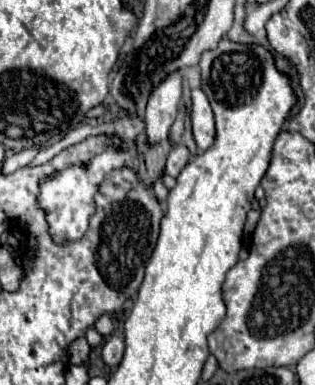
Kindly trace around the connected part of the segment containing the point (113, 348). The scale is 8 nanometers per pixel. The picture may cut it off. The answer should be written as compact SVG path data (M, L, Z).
M111 335L107 337L103 349L101 349L101 357L103 357L103 363L111 369L115 369L121 359L123 359L123 353L125 353L125 343L123 343L123 337L121 335Z

